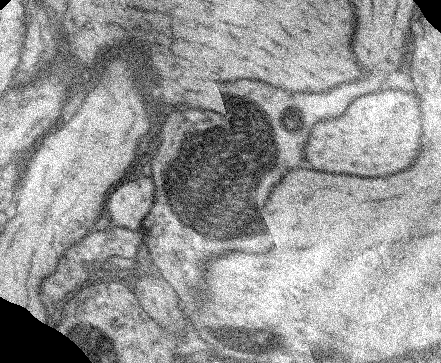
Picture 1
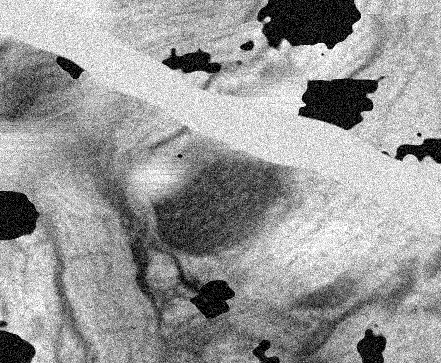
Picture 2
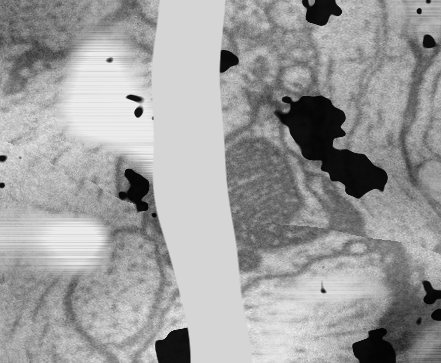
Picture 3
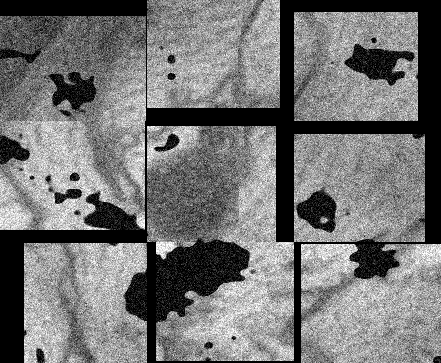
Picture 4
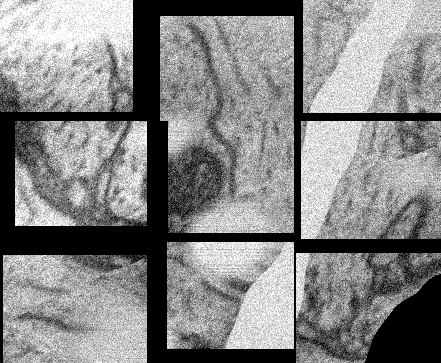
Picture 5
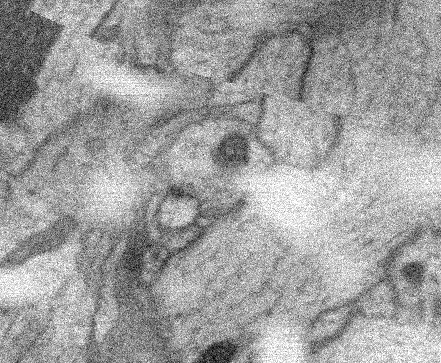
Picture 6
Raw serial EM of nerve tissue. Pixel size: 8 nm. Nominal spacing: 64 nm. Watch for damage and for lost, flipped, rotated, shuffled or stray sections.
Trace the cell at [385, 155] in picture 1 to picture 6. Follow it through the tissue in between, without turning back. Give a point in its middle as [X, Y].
[297, 121]

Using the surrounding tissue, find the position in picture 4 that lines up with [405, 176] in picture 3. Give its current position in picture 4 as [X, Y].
[45, 213]

